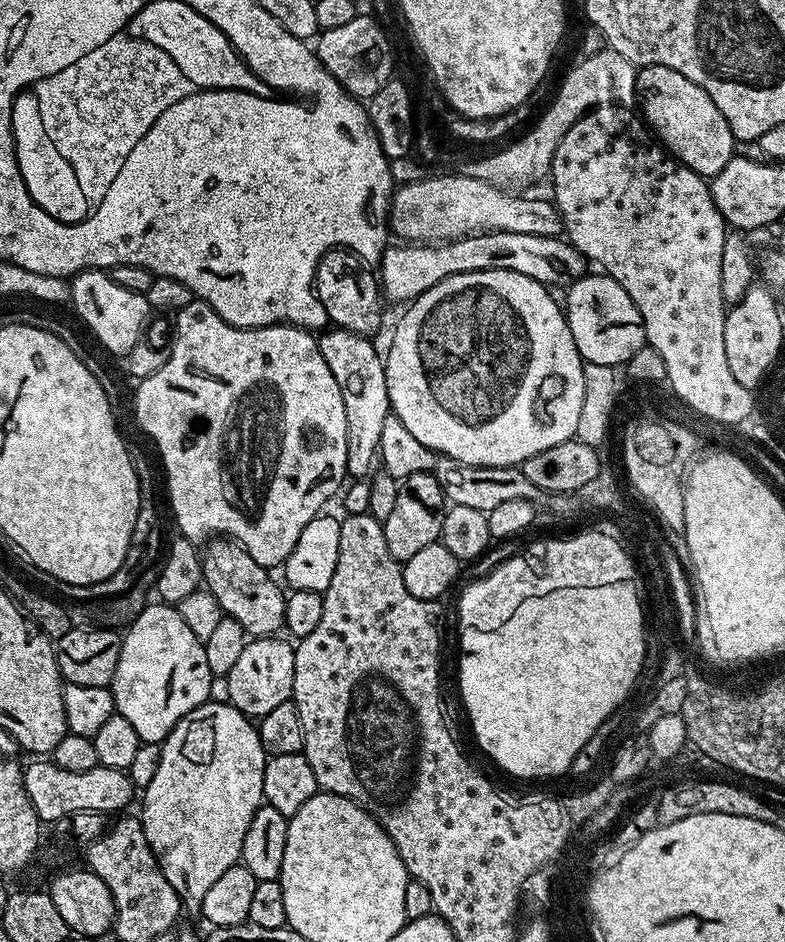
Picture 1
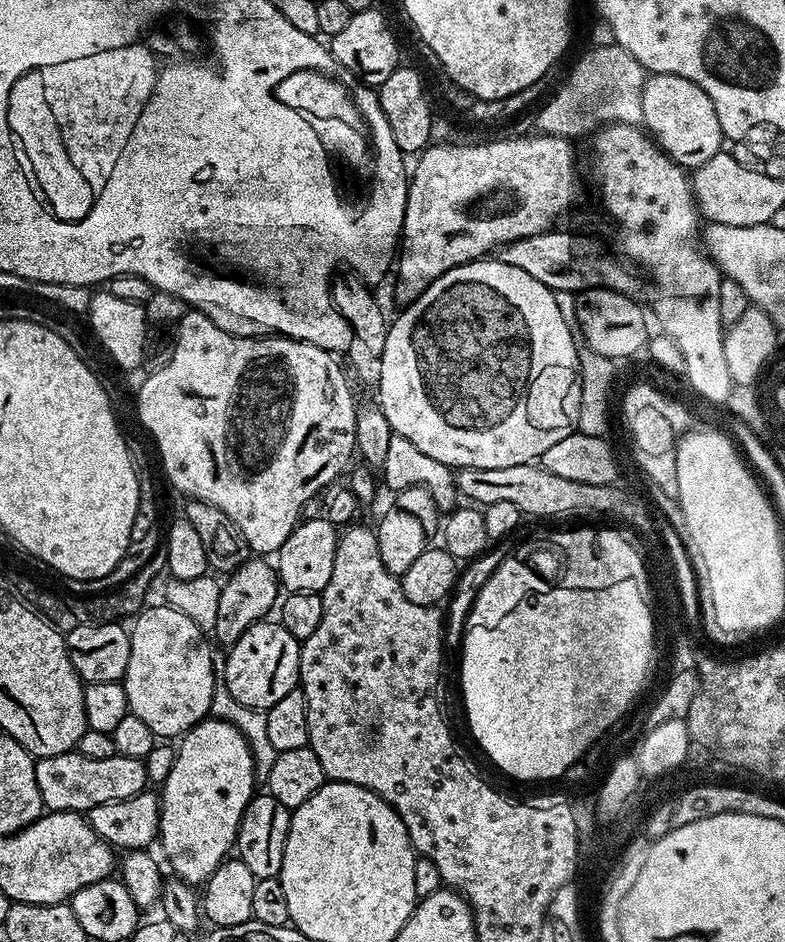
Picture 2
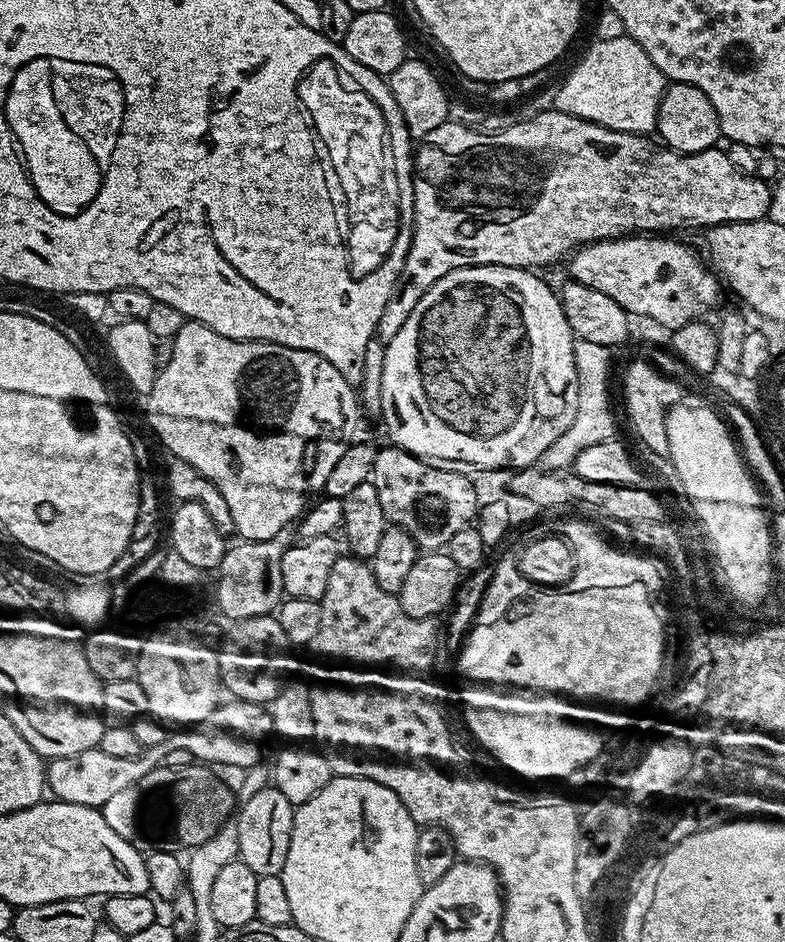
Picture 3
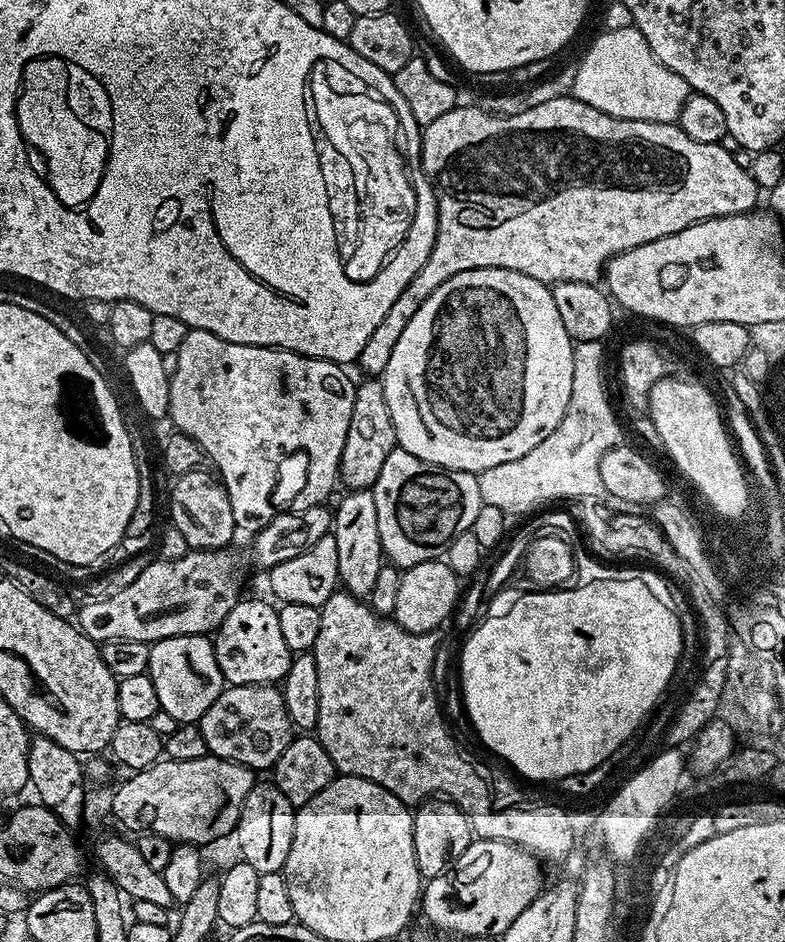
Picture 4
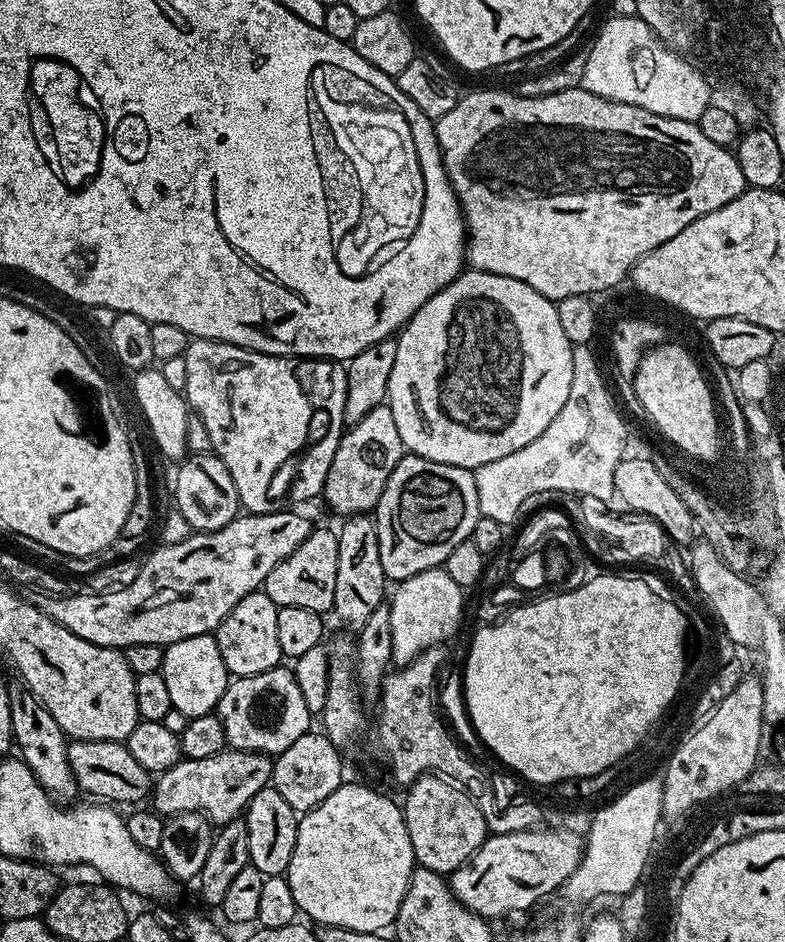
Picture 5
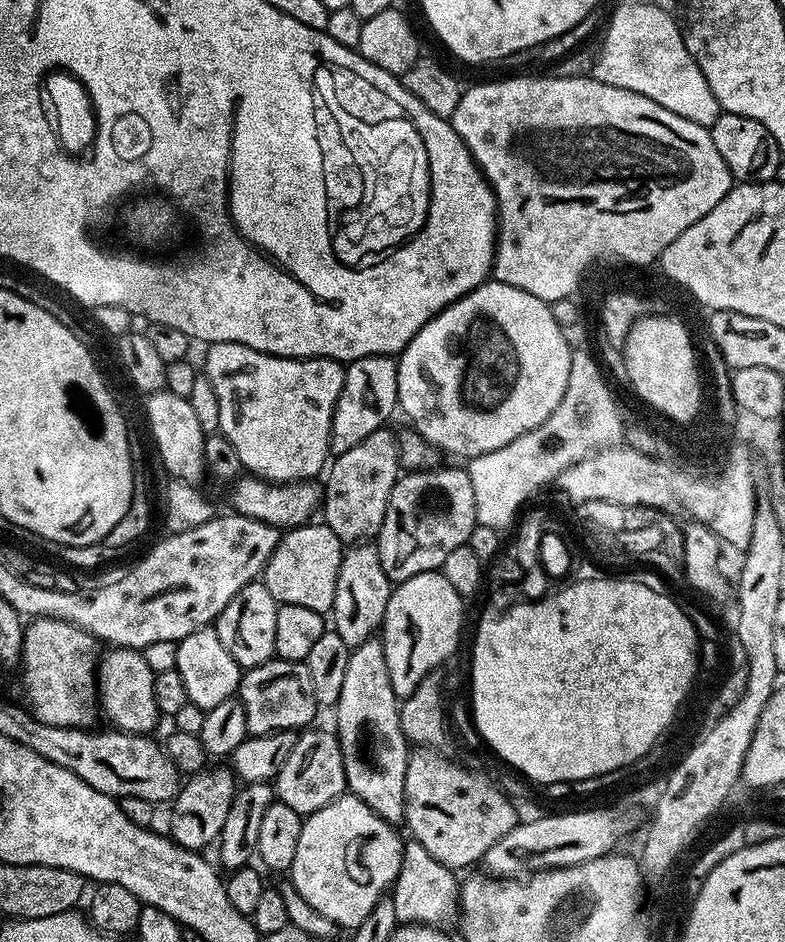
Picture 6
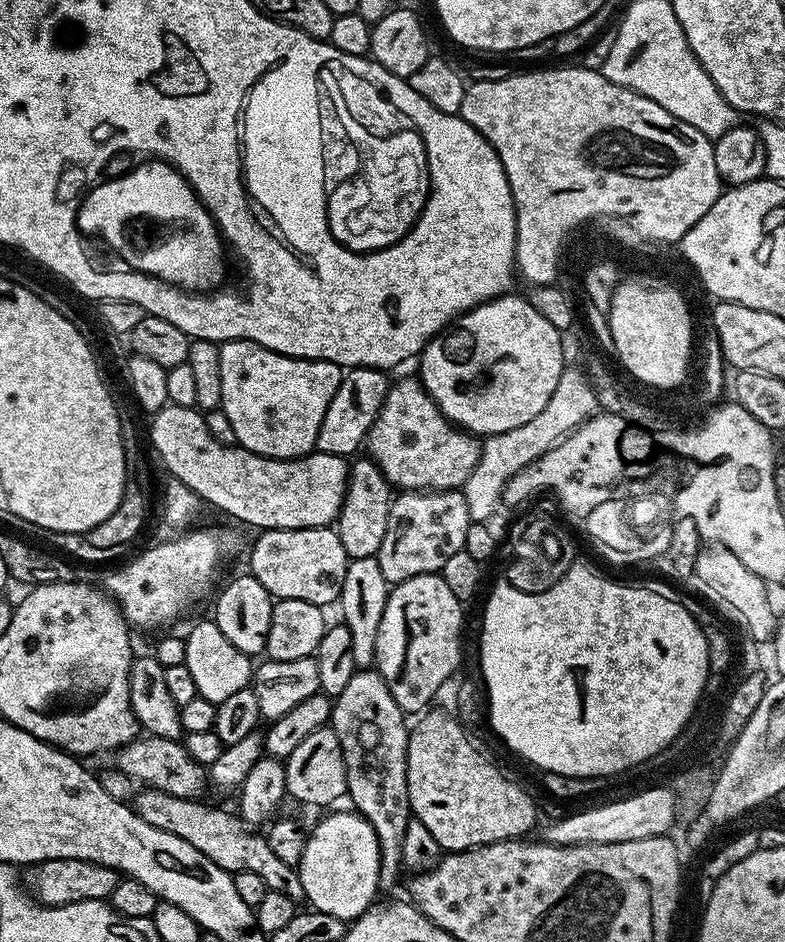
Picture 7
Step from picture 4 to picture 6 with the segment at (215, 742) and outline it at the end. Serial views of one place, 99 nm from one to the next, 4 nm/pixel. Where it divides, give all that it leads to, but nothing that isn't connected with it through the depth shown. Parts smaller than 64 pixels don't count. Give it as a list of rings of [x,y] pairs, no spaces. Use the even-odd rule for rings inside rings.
[[[273,658],[262,666],[247,669],[241,675],[238,698],[243,702],[251,735],[295,731],[309,727],[318,711],[309,668],[303,661]]]

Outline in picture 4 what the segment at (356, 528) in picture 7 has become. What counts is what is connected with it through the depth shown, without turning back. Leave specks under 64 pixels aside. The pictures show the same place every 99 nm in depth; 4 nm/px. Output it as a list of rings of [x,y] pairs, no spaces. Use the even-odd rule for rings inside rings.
[[[376,378],[363,379],[356,387],[354,410],[351,411],[350,429],[340,459],[339,481],[351,491],[371,489],[382,472],[386,458],[397,447],[396,431],[386,406],[384,384]]]

